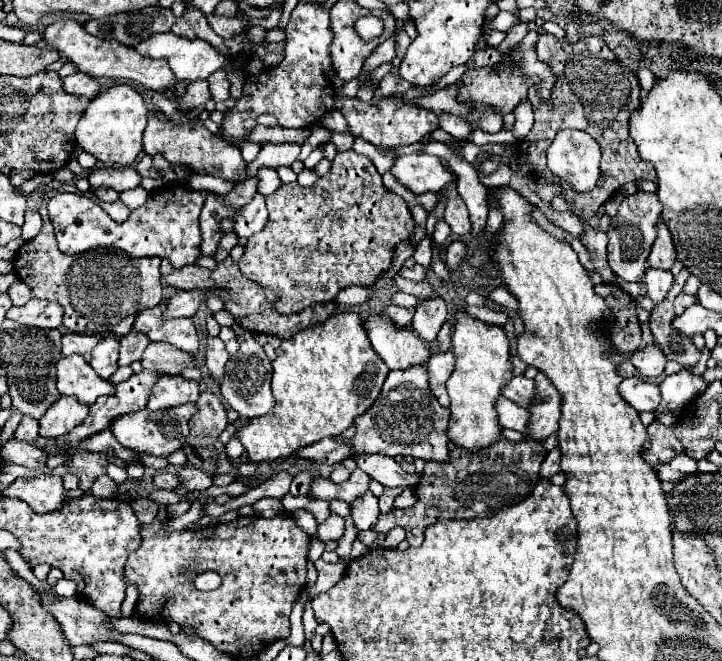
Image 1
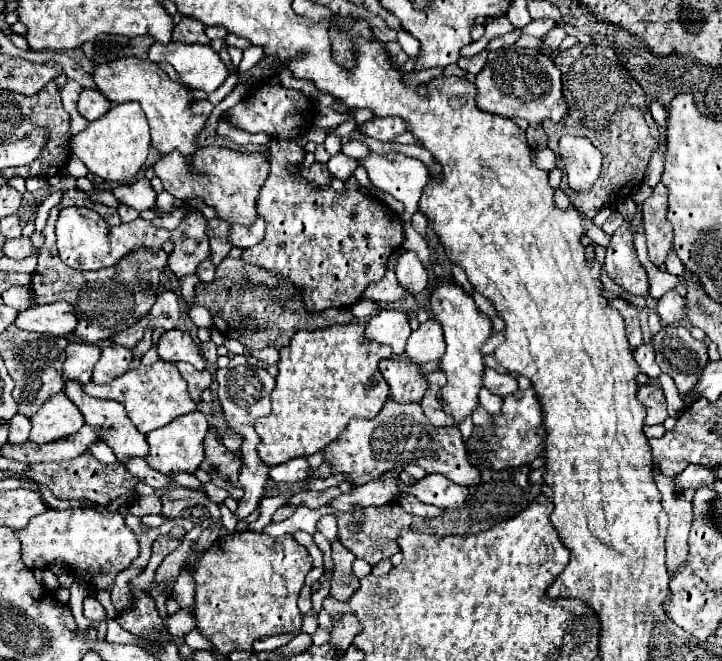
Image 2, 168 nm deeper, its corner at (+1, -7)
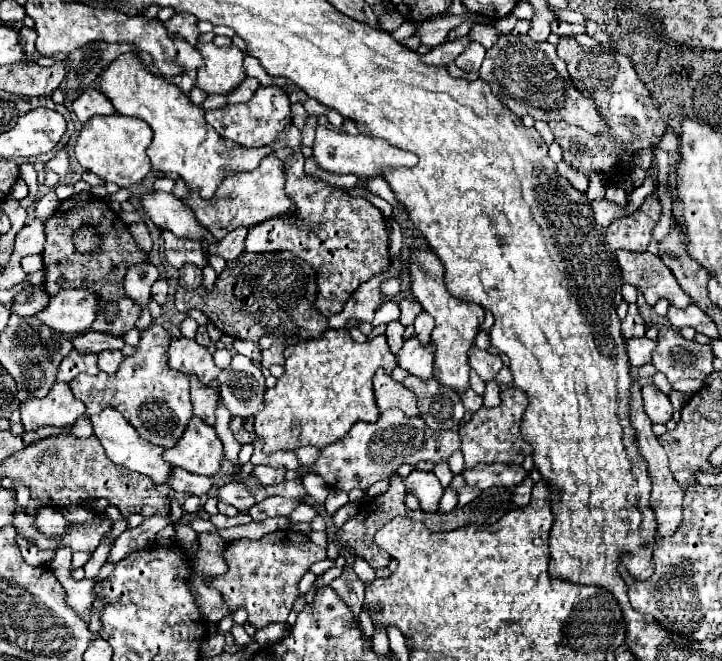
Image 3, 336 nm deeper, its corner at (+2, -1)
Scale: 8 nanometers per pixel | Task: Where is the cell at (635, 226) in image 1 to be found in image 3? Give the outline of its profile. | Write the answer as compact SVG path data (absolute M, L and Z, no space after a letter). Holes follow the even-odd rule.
M617 252L617 260L623 272L623 280L635 286L647 300L649 306L655 306L659 298L665 298L675 308L687 308L691 296L681 290L671 270L649 252Z

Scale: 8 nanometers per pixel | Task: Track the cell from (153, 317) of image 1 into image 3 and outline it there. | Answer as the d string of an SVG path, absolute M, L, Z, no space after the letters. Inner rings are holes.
M175 338L171 342L169 366L187 376L195 376L203 386L209 386L221 372L221 368L215 366L207 348L189 338Z

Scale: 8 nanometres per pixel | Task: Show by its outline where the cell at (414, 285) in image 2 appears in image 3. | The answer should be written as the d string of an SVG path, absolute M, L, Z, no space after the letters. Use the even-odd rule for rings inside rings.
M387 278L387 280L383 280L383 282L381 282L381 286L379 286L381 296L383 296L383 298L397 296L397 294L399 294L399 286L401 286L399 278Z

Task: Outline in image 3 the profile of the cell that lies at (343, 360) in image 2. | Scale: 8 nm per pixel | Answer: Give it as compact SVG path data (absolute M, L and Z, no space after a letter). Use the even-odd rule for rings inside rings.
M329 328L323 336L319 336L319 340L289 346L285 350L285 374L271 390L267 390L265 408L255 416L255 432L263 440L263 452L273 454L277 450L297 450L301 446L323 448L343 438L357 420L375 422L379 418L379 410L375 408L373 376L379 368L383 368L385 372L393 372L395 366L397 360L389 352L385 336L377 336L367 340L365 344L359 344L349 336L347 328Z

